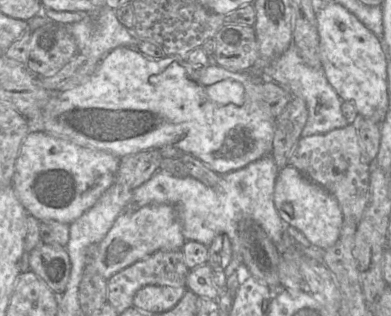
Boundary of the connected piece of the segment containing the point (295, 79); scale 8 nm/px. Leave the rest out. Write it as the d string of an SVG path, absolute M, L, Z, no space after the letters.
M293 40L283 54L269 63L258 64L256 70L261 73L264 79L274 81L288 90L292 96L305 101L308 108L308 119L301 137L324 134L334 129L343 128L348 124L341 111L343 100L331 87L322 69L312 68L303 61L296 46L293 44Z

